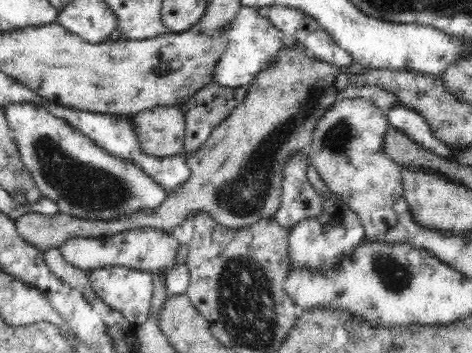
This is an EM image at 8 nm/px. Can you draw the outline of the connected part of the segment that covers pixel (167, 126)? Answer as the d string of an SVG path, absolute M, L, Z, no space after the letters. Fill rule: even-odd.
M153 107L139 111L130 120L142 153L154 157L189 156L184 152L186 120L181 108Z

